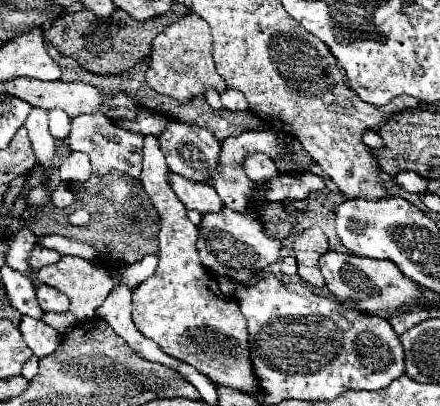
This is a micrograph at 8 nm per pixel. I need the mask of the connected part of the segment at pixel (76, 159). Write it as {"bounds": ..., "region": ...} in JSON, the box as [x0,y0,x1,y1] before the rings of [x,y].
{"bounds":[59,153,91,185],"region":[[[71,153],[59,167],[59,177],[65,185],[73,181],[87,181],[91,177],[91,165],[87,153]]]}

